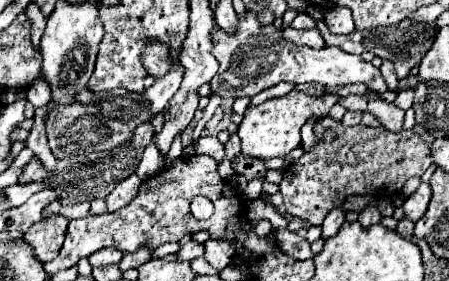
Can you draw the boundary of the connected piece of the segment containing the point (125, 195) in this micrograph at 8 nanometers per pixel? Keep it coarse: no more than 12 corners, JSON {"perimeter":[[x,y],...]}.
{"perimeter":[[135,173],[119,181],[105,199],[91,203],[91,213],[111,213],[135,197],[141,179]]}

